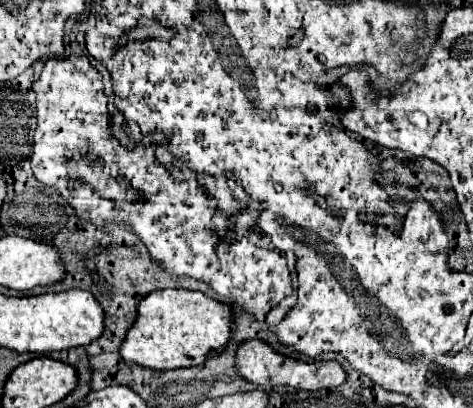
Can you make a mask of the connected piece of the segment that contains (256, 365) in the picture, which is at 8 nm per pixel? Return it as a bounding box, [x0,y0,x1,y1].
[236,340,346,390]

